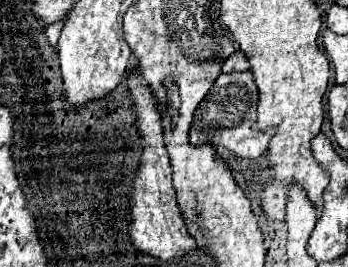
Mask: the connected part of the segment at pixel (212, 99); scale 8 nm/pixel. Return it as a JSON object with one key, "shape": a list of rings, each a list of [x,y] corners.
{"shape":[[[249,71],[219,75],[211,87],[211,93],[207,93],[207,97],[199,103],[199,109],[195,111],[189,141],[195,147],[203,143],[209,143],[211,147],[223,145],[235,157],[257,159],[267,151],[273,131],[271,129],[267,133],[255,131],[251,127],[255,121],[255,113],[257,113],[257,85],[253,81],[253,75]]]}

